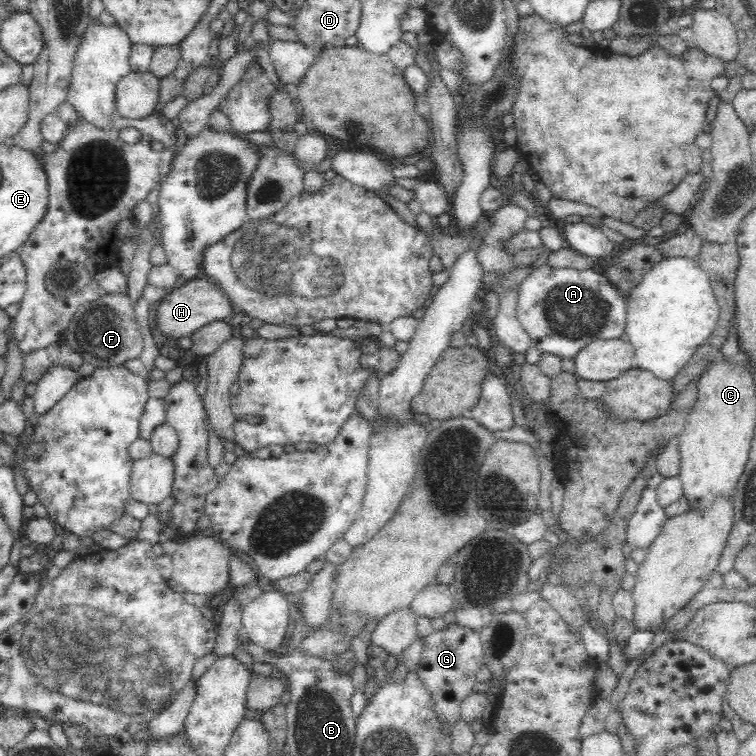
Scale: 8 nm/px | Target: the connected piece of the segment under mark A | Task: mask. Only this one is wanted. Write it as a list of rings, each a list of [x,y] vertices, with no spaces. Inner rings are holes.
[[[545,264],[532,271],[518,287],[516,314],[536,348],[560,358],[573,358],[585,344],[595,338],[623,338],[627,323],[626,297],[600,269],[550,268]]]

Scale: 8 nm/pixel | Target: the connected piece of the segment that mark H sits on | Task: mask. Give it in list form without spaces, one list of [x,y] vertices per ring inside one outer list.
[[[200,275],[192,280],[179,283],[169,293],[158,302],[155,308],[154,324],[156,331],[166,337],[169,341],[178,342],[182,338],[191,335],[206,326],[213,320],[228,320],[231,316],[231,302],[224,294],[219,284],[213,280]]]

